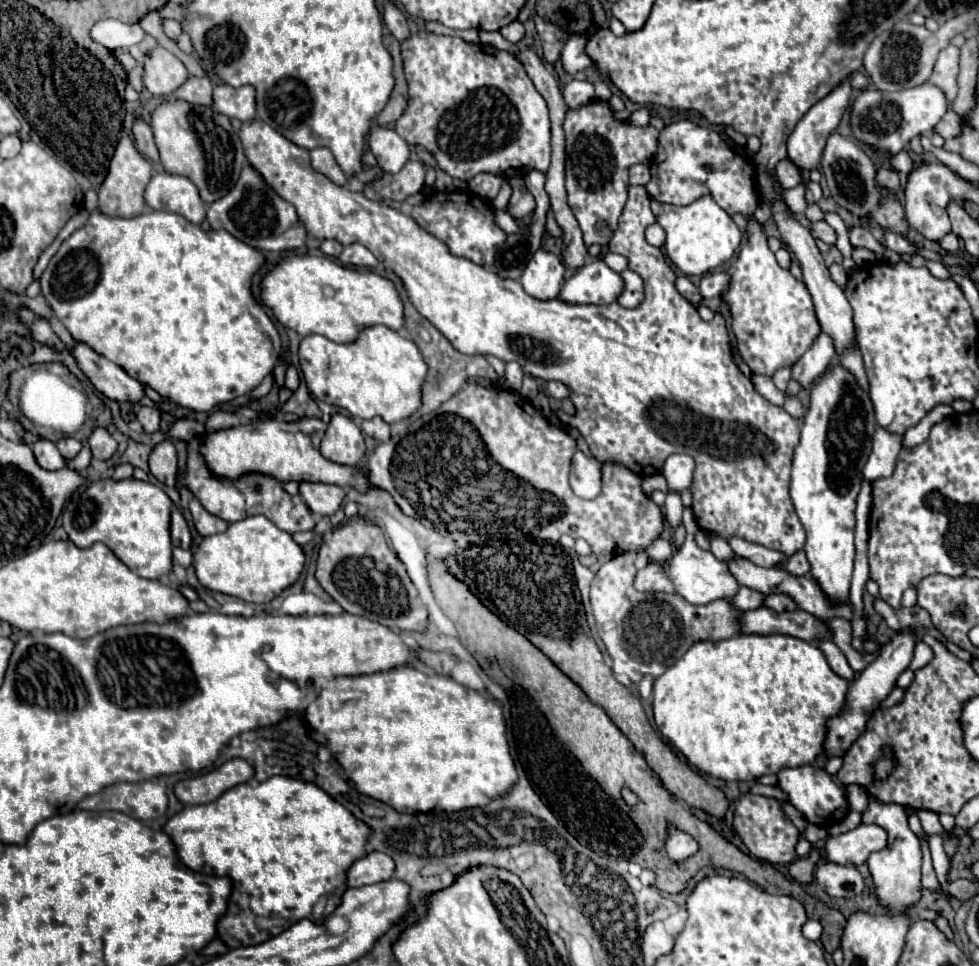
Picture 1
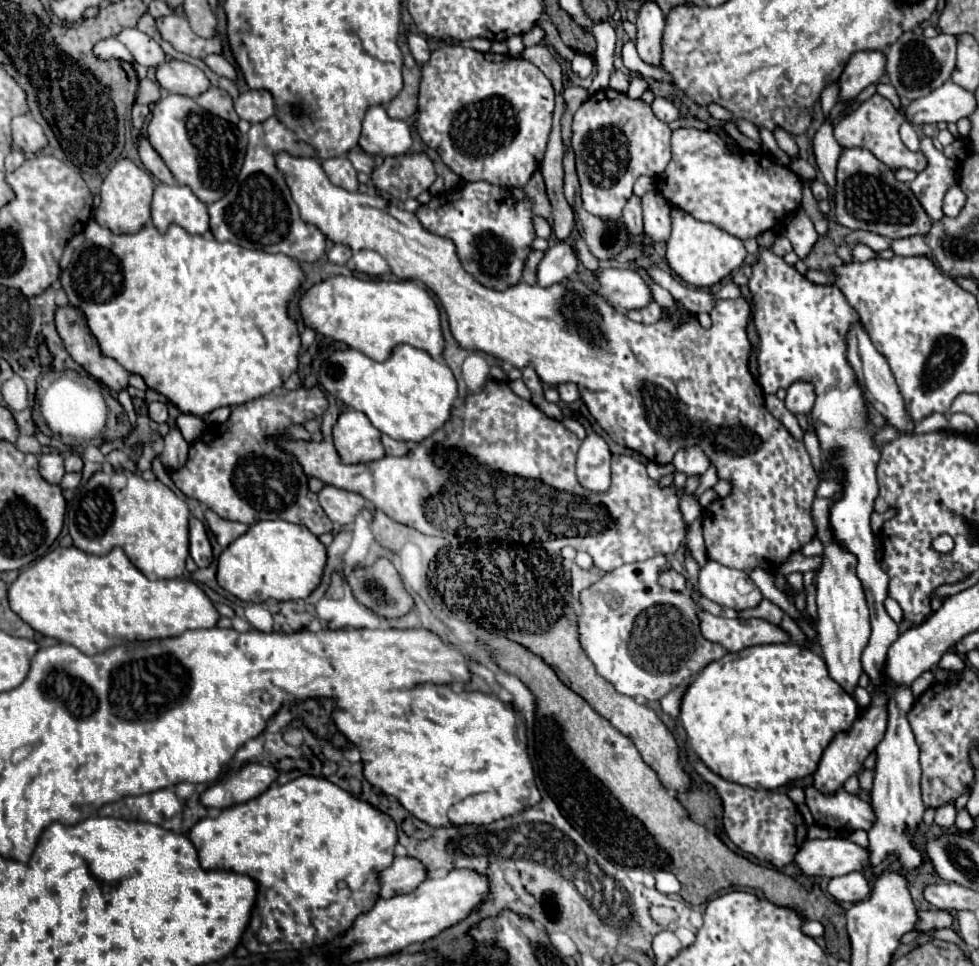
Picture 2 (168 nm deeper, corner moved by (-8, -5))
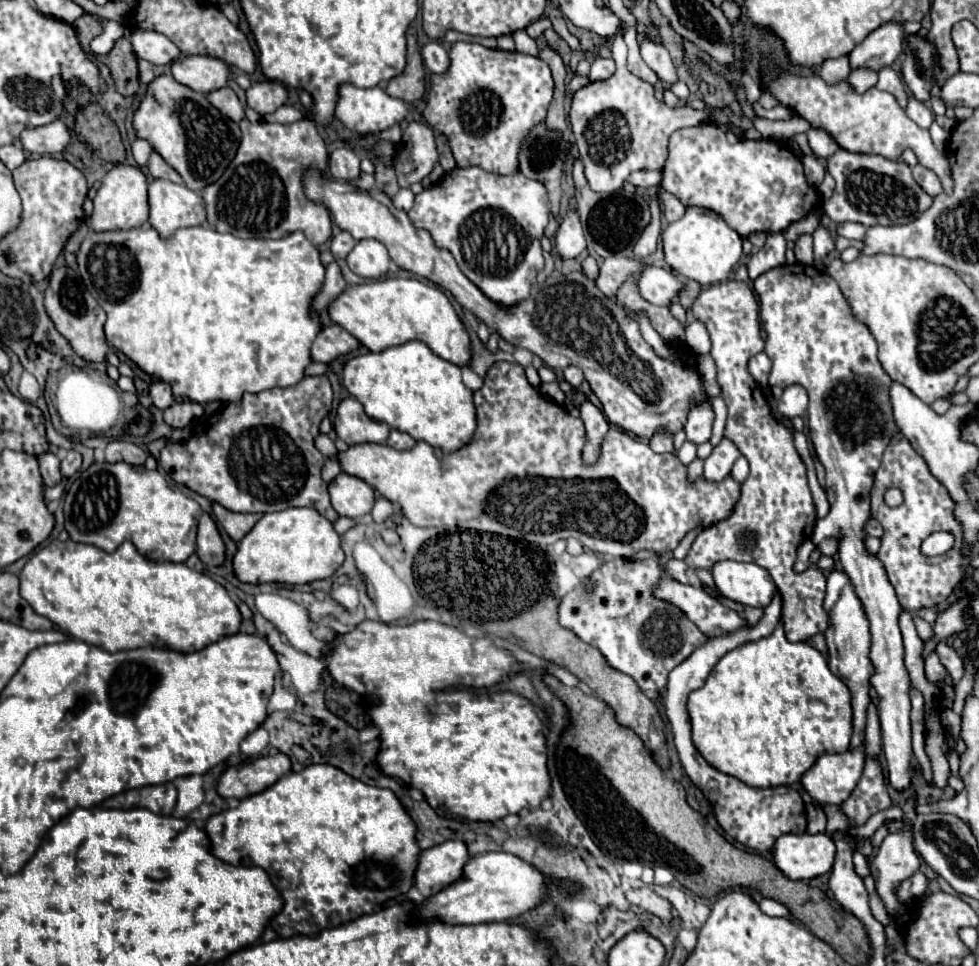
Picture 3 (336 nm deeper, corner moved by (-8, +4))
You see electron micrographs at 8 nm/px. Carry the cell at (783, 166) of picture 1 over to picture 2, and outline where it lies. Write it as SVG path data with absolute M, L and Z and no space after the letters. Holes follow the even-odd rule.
M677 128L671 136L671 162L667 164L665 172L657 176L657 188L665 196L671 206L677 206L697 220L711 222L727 230L739 240L755 238L765 230L773 230L781 224L783 216L789 216L801 206L801 180L785 166L777 166L765 154L733 154L727 150L725 142L709 130L697 128Z

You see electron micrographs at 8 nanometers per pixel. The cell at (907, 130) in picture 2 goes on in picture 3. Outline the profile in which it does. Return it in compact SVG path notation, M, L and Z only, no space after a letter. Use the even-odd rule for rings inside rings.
M883 67L879 71L879 81L877 81L877 89L893 93L897 97L897 101L901 103L901 107L907 105L907 91L905 85L901 81L901 77L891 69L891 67Z

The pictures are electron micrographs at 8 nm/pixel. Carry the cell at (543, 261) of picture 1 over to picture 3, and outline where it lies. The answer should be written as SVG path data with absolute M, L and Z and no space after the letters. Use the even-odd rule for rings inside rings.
M569 211L559 223L559 231L555 235L555 253L561 259L575 259L583 249L585 249L585 237L579 215L577 211Z

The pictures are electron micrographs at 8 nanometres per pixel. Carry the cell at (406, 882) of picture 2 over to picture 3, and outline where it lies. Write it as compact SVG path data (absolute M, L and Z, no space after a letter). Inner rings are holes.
M445 841L421 853L421 861L417 867L415 887L431 897L451 883L463 877L463 867L471 859L467 845L463 841Z

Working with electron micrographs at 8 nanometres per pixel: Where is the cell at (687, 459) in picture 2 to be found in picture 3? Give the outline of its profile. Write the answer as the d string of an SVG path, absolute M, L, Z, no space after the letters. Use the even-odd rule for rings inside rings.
M705 399L689 411L689 417L687 417L687 423L685 423L687 441L693 441L695 445L701 445L701 443L709 441L713 421L715 421L713 405L711 405L709 399Z

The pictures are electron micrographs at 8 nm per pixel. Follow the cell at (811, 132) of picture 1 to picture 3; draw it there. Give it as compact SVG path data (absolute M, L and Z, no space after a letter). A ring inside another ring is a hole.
M885 23L877 27L869 37L857 45L851 53L851 67L869 67L879 71L885 65L891 65L903 51L903 25Z

